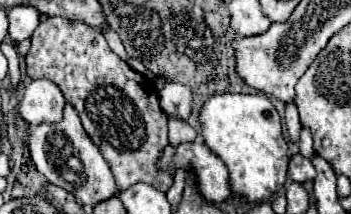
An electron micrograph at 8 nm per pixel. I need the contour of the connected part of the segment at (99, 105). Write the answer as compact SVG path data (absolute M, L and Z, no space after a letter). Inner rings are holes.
M60 16L44 18L32 34L32 46L26 56L26 74L32 80L52 80L62 90L64 98L76 108L84 130L110 164L118 190L126 190L136 182L146 182L162 192L172 186L172 176L166 170L156 168L156 158L168 144L166 114L158 104L158 90L150 78L134 72L122 58L118 58L100 32L90 30L84 22L72 22Z

